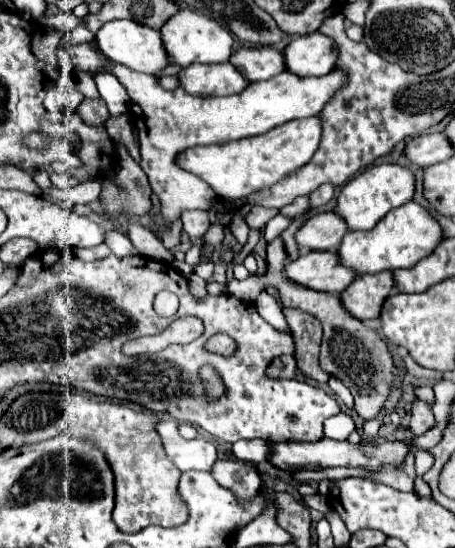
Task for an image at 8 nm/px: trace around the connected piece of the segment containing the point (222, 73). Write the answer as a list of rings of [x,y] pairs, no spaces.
[[[228,61],[220,65],[190,65],[180,71],[178,79],[180,87],[194,95],[236,95],[250,85]]]

